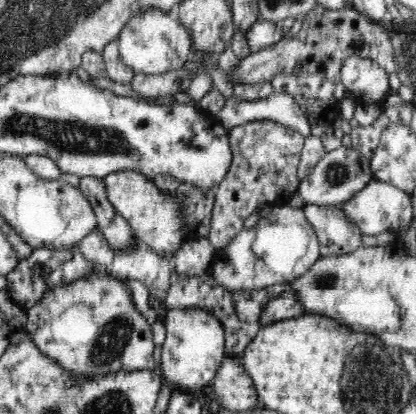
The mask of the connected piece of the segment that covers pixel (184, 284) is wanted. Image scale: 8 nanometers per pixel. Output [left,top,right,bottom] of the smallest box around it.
[163,266,291,359]

